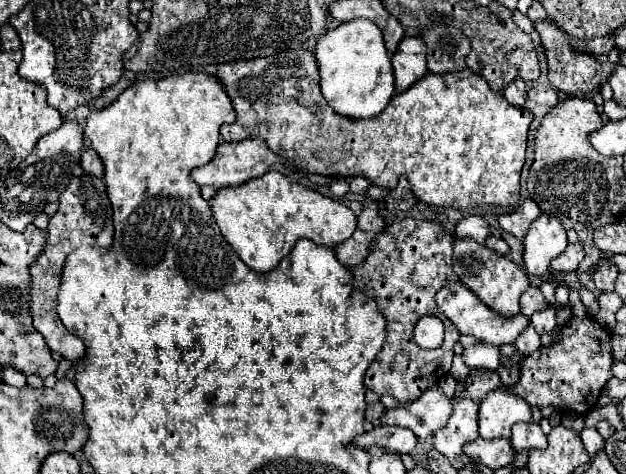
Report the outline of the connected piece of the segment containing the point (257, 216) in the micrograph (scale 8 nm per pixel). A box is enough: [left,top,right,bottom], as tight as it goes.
[209,171,357,273]

